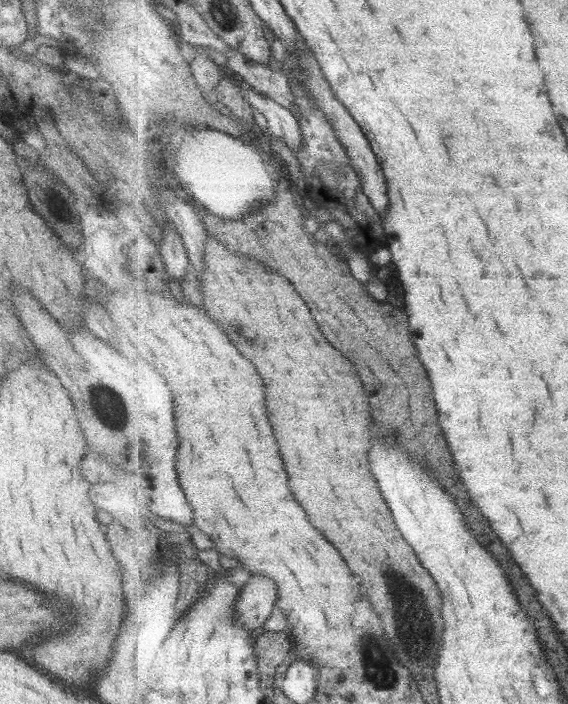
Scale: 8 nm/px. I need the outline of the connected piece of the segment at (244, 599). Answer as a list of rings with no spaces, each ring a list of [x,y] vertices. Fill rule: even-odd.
[[[262,574],[252,575],[236,598],[236,618],[247,629],[264,626],[276,609],[278,584]]]

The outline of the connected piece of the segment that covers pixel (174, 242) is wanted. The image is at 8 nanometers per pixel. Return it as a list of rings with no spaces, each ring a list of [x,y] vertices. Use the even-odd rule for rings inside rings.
[[[169,224],[167,231],[163,230],[160,250],[164,256],[166,271],[170,274],[172,281],[179,284],[183,283],[192,264],[183,239],[177,233],[177,228],[175,228],[174,224]]]

